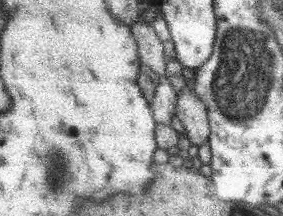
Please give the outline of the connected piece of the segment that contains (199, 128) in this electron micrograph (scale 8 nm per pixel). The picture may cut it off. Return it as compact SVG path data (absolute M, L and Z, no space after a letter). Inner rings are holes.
M193 89L181 90L178 94L177 117L187 130L187 136L194 145L202 146L209 142L211 126L209 123L209 107Z

